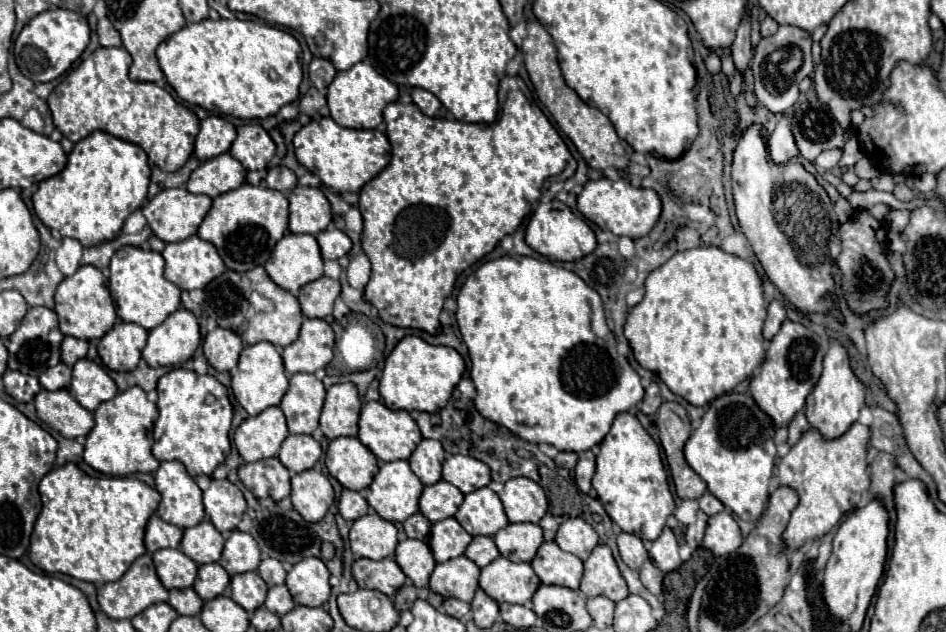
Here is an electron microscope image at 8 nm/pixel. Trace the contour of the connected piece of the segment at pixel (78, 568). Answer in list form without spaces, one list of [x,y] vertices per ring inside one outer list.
[[[78,466],[50,470],[38,484],[42,512],[30,536],[30,560],[48,574],[68,574],[92,584],[118,580],[146,552],[144,528],[160,494],[136,478],[92,478]]]

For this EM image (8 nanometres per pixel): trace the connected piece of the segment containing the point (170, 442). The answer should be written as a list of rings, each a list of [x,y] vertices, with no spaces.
[[[176,368],[168,374],[164,374],[158,380],[158,418],[154,422],[154,446],[152,454],[156,460],[178,460],[186,466],[188,474],[192,478],[206,474],[210,476],[218,464],[224,462],[224,458],[230,452],[230,426],[232,426],[232,404],[228,400],[226,388],[214,378],[214,376],[200,376],[194,370]]]

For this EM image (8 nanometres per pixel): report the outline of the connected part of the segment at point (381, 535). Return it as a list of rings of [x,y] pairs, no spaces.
[[[376,512],[354,520],[350,528],[350,548],[360,558],[384,560],[394,556],[398,544],[398,530],[392,522],[382,520]]]

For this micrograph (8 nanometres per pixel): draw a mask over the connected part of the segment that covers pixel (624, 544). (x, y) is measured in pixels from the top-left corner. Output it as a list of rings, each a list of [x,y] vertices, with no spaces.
[[[622,532],[618,536],[618,550],[620,550],[620,556],[622,560],[632,568],[632,570],[638,570],[646,560],[648,560],[648,552],[644,548],[644,542],[634,536],[634,534],[626,534]]]

